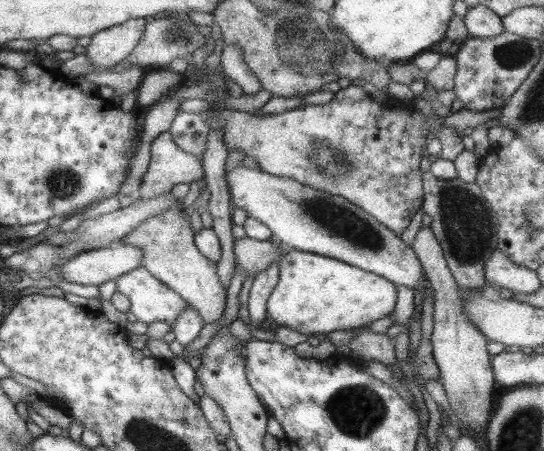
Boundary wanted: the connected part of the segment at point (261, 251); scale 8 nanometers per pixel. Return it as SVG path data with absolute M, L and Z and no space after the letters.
M249 237L235 239L232 248L236 268L240 268L245 277L262 271L271 261L279 260L286 250L279 242L273 244Z

